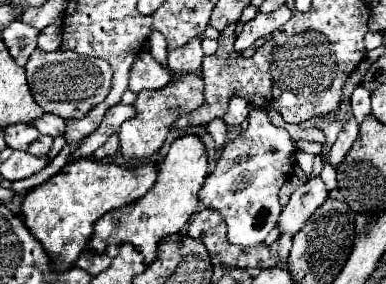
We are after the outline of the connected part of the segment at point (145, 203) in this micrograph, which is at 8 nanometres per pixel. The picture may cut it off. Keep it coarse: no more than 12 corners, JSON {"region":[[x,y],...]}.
{"region":[[198,136],[176,138],[140,200],[106,212],[90,238],[134,244],[146,264],[198,210],[208,176]]}

